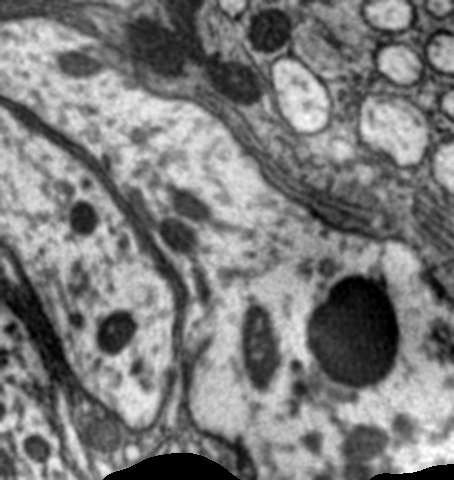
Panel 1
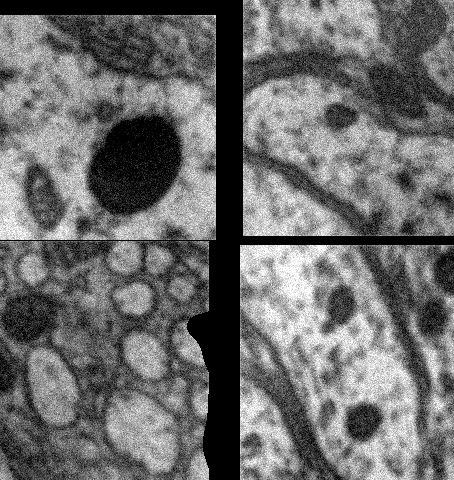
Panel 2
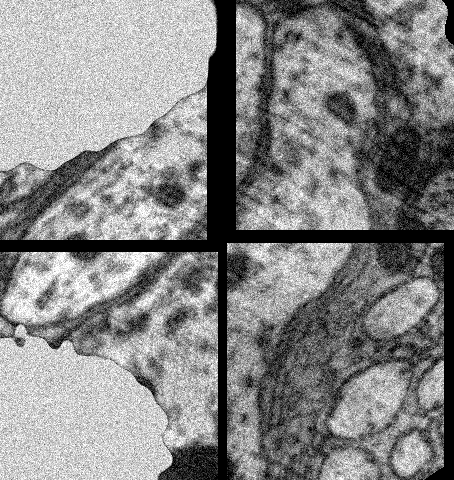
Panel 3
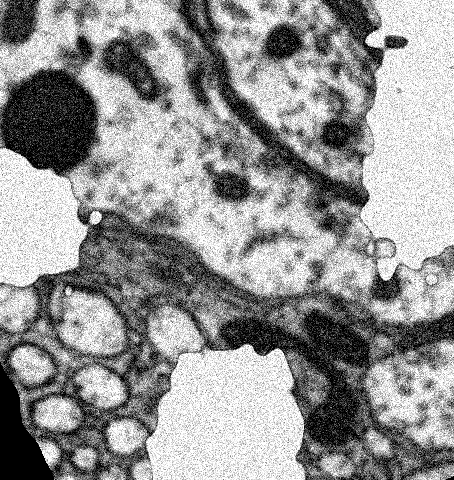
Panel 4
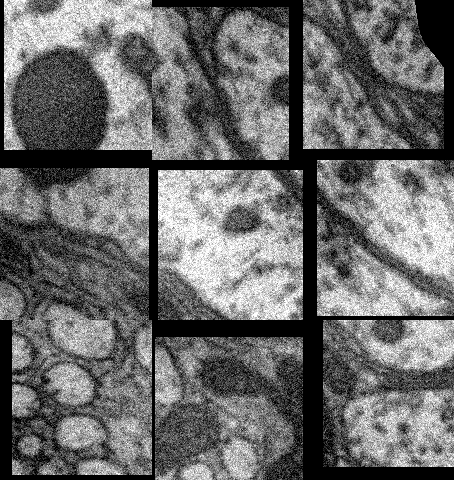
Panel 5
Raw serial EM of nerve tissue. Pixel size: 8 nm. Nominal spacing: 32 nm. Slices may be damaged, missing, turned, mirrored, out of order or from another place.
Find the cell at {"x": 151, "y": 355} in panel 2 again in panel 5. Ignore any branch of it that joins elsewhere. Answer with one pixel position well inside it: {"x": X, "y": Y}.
{"x": 69, "y": 383}

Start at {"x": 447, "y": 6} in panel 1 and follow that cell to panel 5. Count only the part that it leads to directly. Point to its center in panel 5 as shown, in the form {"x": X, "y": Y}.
{"x": 29, "y": 445}

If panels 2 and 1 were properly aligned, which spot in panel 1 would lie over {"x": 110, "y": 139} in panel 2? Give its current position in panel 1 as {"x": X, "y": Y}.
{"x": 330, "y": 294}

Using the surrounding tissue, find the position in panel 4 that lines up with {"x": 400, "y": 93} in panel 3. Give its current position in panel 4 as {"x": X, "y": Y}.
{"x": 396, "y": 350}

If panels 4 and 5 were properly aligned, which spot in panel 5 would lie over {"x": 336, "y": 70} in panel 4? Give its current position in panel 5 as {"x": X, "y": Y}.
{"x": 333, "y": 106}

